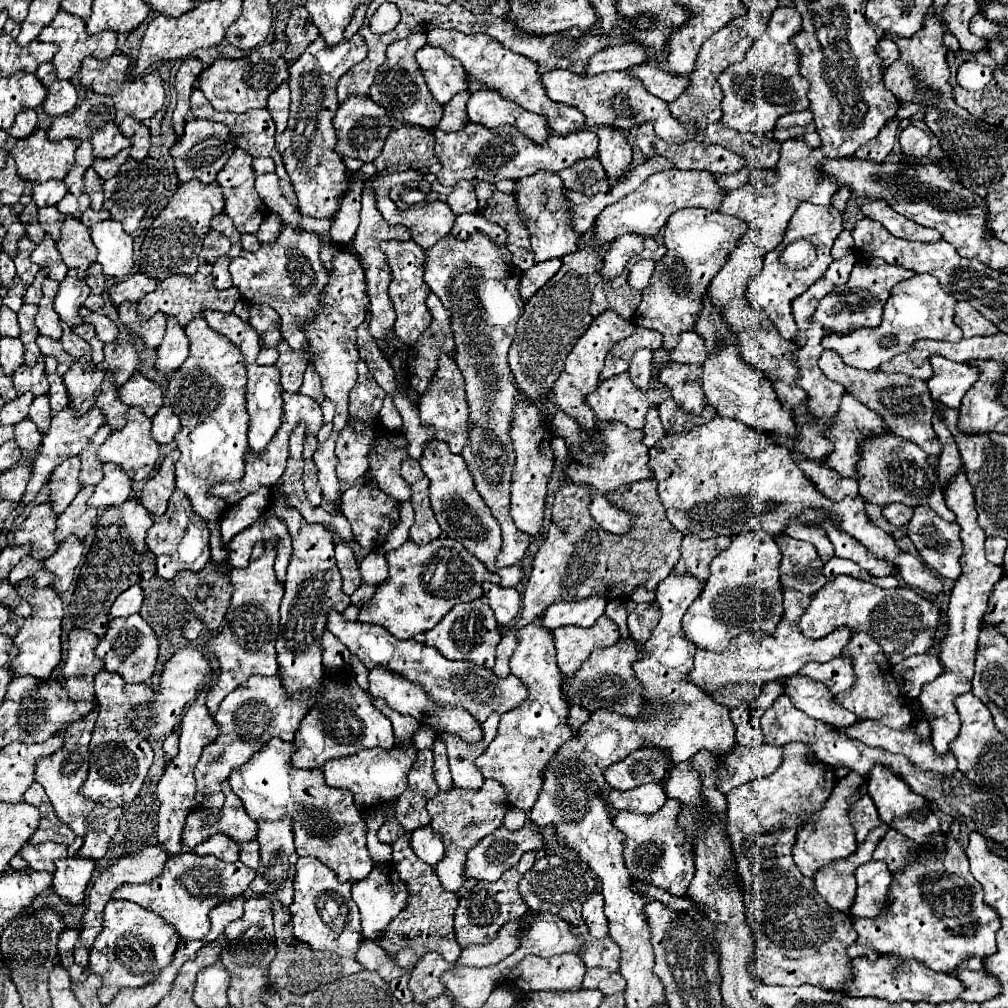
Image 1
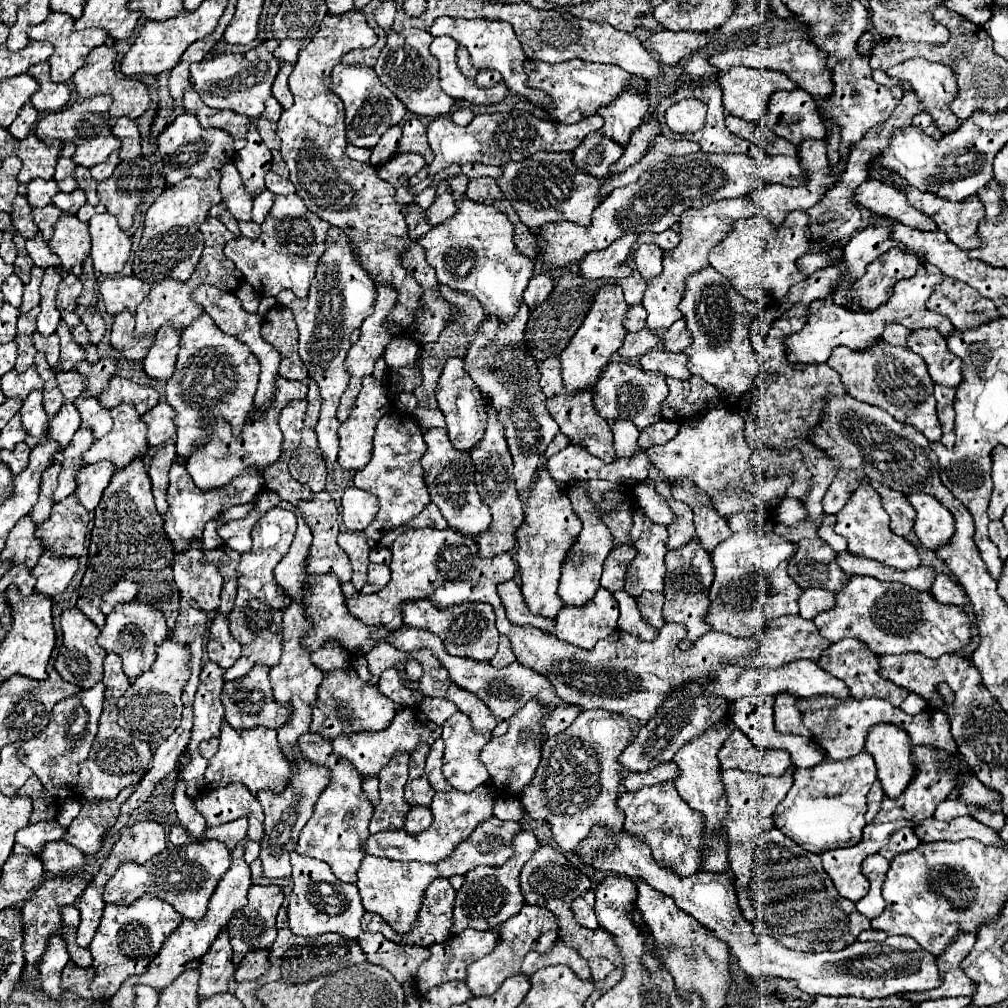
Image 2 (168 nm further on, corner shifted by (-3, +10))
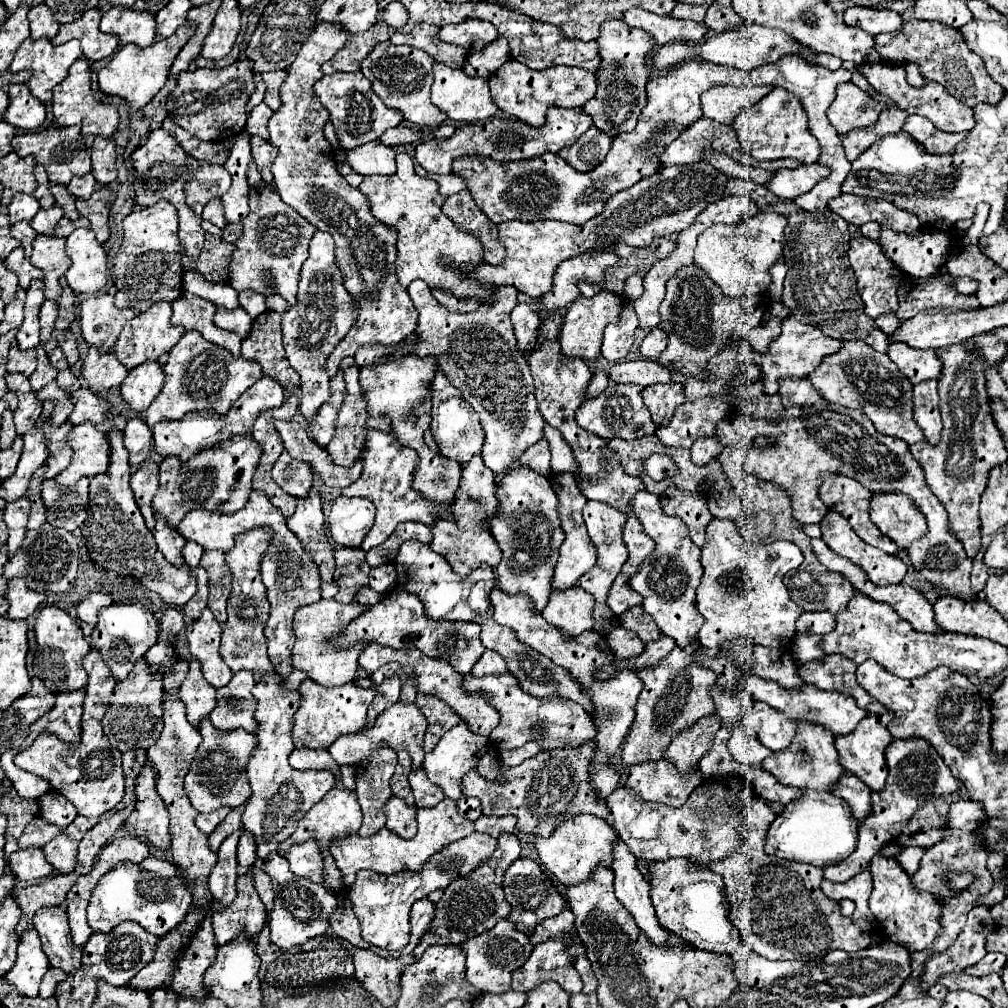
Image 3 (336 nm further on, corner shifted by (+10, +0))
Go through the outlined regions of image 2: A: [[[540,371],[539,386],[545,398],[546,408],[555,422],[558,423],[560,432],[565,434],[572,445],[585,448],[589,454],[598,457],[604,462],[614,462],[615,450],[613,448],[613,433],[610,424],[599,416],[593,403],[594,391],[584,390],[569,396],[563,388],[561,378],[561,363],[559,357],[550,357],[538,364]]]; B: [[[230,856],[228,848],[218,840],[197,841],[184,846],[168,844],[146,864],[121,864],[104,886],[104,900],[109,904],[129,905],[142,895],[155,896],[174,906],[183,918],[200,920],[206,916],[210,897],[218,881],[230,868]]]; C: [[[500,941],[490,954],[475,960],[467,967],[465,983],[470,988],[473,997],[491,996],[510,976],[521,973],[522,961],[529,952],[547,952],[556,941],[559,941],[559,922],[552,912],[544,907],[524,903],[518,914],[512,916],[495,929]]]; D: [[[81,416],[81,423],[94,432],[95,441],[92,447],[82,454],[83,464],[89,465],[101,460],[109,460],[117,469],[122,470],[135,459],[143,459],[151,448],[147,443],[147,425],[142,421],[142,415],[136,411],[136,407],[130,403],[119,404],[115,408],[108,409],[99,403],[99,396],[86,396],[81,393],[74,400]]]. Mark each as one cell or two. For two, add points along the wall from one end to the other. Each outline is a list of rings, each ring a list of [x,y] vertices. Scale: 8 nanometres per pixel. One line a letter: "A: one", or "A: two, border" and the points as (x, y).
A: one
B: one
C: one
D: two, border (110, 409), (109, 414), (113, 423), (106, 433), (100, 438), (95, 439)

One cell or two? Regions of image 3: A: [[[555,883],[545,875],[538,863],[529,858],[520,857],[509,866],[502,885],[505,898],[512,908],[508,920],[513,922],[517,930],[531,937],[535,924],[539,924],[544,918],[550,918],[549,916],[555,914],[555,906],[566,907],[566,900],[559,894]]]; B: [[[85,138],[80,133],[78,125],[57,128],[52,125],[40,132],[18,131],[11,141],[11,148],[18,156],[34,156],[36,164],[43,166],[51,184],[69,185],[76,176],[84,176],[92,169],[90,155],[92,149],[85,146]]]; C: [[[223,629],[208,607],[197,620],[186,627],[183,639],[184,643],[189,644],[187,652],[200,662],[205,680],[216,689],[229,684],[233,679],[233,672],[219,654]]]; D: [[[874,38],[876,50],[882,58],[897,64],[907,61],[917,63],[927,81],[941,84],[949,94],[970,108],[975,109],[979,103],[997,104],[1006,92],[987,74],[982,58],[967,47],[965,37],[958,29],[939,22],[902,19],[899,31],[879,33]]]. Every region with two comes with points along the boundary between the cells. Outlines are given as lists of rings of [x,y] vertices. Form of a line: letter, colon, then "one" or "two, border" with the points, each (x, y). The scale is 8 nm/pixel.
A: one
B: one
C: one
D: one

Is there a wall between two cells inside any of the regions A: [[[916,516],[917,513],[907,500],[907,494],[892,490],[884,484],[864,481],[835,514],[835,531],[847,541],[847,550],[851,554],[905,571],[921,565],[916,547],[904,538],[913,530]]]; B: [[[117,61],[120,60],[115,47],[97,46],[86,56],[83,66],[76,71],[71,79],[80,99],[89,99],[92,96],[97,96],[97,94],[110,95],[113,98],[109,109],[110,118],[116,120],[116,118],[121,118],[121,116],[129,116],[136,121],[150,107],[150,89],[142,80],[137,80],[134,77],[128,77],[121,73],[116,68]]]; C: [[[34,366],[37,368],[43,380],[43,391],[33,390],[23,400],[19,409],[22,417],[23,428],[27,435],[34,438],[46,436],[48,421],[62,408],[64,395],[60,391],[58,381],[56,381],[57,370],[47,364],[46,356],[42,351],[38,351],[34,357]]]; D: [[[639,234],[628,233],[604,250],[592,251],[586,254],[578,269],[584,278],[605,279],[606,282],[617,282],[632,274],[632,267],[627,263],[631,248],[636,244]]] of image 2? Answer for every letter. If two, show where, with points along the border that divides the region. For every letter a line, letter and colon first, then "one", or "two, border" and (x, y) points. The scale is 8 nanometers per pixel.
A: two, border (871, 482), (871, 486), (877, 493), (881, 506), (889, 518), (889, 528), (903, 537)
B: one
C: two, border (43, 391), (42, 406), (48, 419)
D: one

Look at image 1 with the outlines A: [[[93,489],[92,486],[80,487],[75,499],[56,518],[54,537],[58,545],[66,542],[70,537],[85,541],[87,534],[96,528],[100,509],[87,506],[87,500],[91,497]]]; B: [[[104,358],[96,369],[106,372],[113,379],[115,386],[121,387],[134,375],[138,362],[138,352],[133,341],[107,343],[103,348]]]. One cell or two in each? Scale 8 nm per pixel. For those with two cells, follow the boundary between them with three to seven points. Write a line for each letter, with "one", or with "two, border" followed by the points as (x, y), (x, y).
A: one
B: one

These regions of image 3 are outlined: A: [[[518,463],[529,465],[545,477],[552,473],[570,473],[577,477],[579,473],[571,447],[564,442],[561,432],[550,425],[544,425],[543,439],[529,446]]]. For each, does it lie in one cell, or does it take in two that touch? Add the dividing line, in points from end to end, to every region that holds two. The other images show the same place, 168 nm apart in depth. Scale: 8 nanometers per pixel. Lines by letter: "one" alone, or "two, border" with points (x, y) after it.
A: two, border (543, 439), (547, 442), (550, 452), (549, 465), (552, 472)

